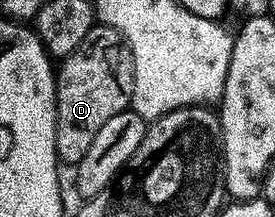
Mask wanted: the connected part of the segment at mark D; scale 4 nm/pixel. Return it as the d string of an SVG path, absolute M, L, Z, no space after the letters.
M93 25L82 44L59 63L54 78L54 154L61 163L79 164L110 116L129 109L134 93L132 49L113 26Z

